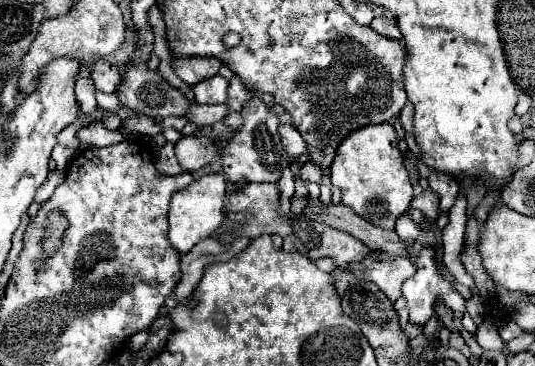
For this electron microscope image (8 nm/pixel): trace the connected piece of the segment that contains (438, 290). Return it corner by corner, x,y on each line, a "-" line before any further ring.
423,247
421,249
421,253
419,253
419,257
417,257
417,273
411,277
411,279
407,279
405,283
403,283
403,299
405,299
405,303
407,303
407,311
409,311
409,321
413,323
413,325
423,325
423,323
427,323
427,319
429,317
433,317
433,313
435,313
435,301
437,301
437,295
439,297
443,297
445,299
445,305
447,307
451,307
453,311
461,311
463,313
463,317
461,322
463,326
471,333
475,333
476,325
471,319
470,315
466,311
465,308
465,299
451,287
451,283
447,283
441,275
439,275
439,271
437,271
437,267
435,267
435,253
433,253
433,249
431,247

